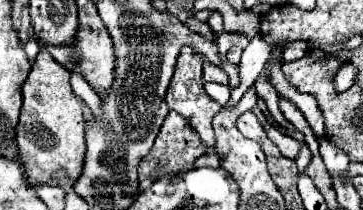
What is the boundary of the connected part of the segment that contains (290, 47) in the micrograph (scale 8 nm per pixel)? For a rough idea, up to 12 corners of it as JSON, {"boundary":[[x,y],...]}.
{"boundary":[[303,42],[287,44],[283,60],[293,62],[303,58],[307,46]]}

